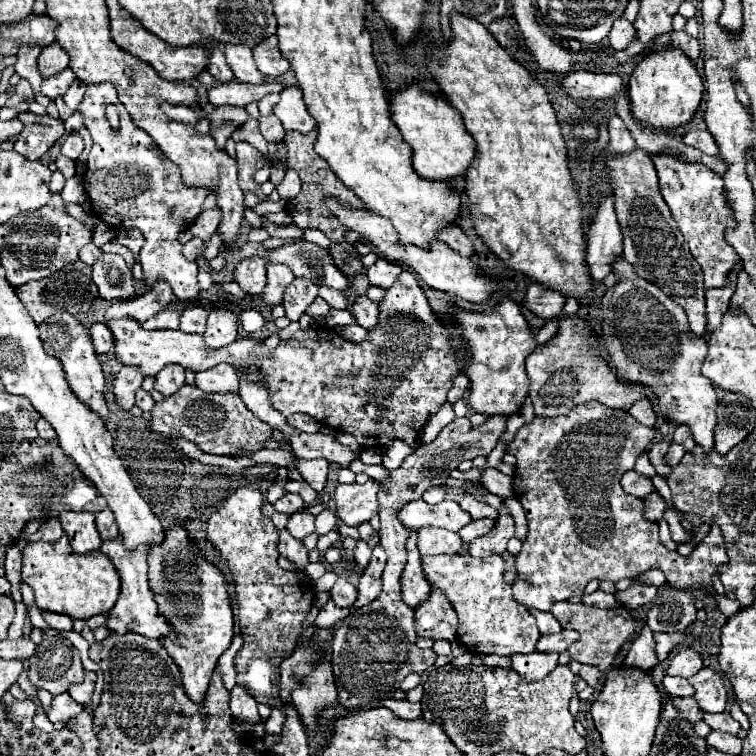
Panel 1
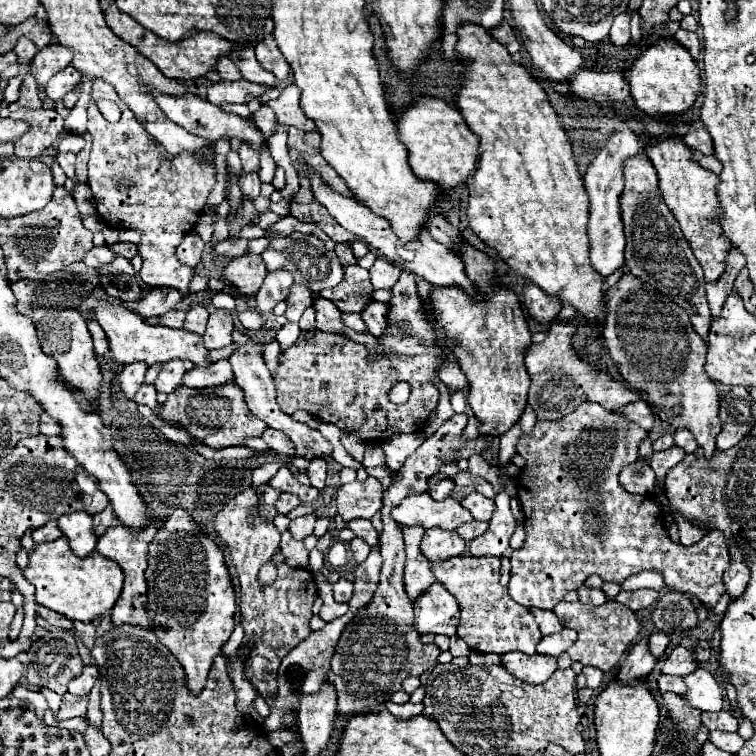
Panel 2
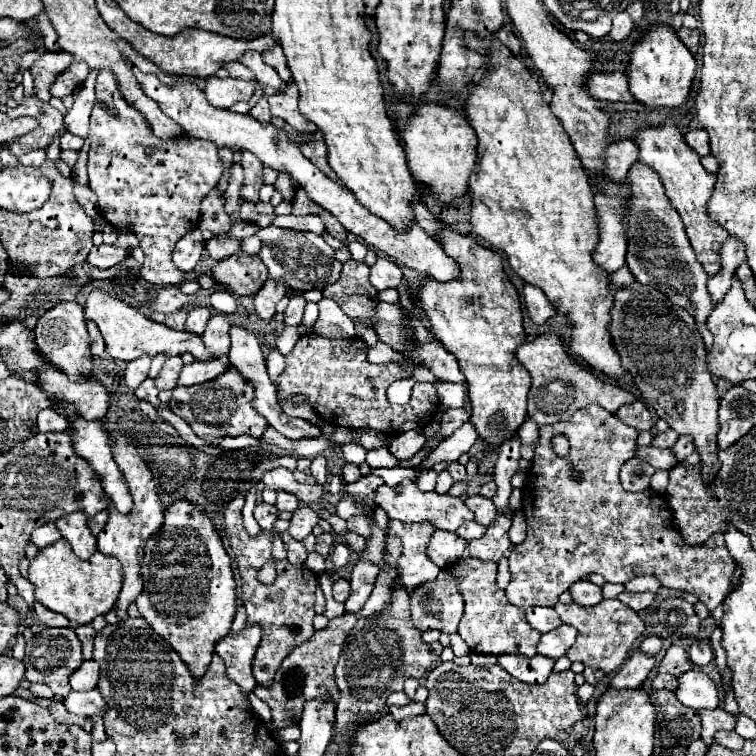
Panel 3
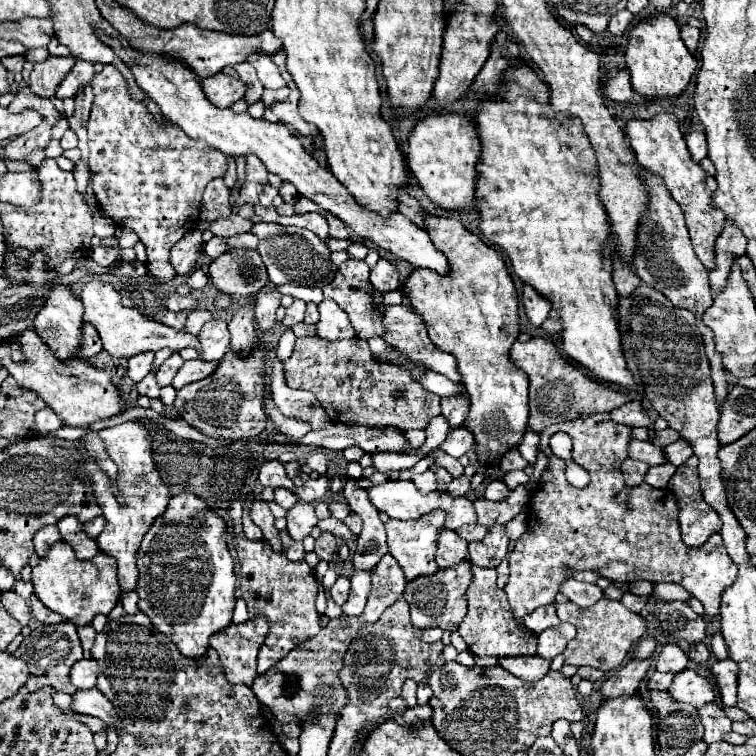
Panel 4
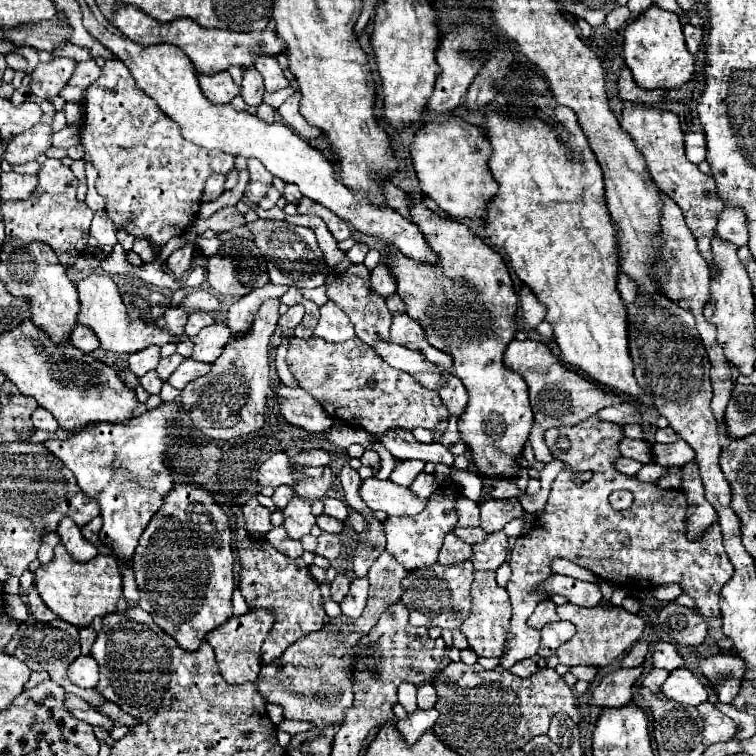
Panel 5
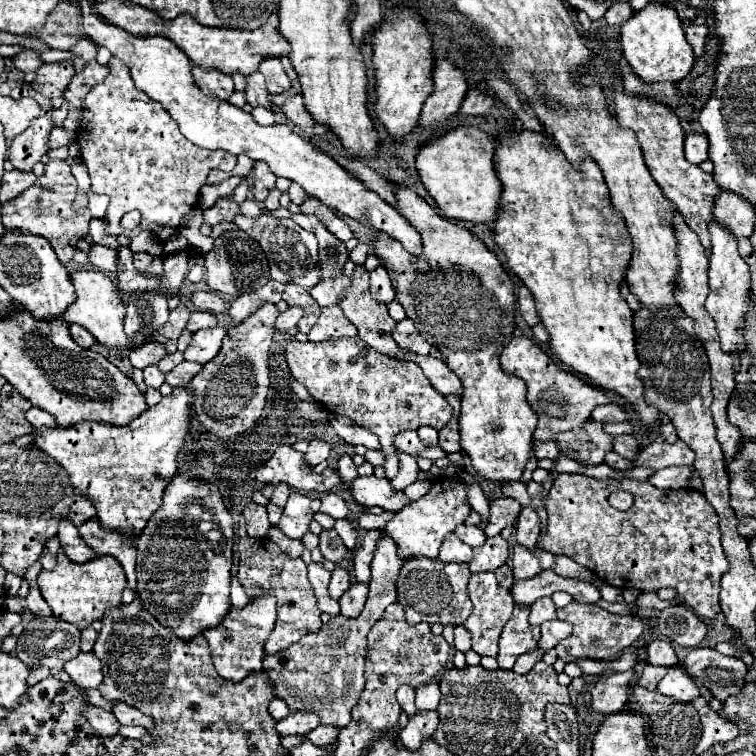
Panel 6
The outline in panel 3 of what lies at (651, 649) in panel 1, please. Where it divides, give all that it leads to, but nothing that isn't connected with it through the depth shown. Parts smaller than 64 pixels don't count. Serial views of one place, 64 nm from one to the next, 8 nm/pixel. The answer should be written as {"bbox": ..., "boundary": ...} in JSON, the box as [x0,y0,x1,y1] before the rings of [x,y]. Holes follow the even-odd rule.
{"bbox":[610,648,656,690],"boundary":[[[640,648],[632,652],[632,656],[620,666],[620,670],[614,674],[610,688],[622,690],[622,688],[640,688],[642,682],[648,678],[650,670],[654,668],[656,660],[648,654],[644,654]]]}

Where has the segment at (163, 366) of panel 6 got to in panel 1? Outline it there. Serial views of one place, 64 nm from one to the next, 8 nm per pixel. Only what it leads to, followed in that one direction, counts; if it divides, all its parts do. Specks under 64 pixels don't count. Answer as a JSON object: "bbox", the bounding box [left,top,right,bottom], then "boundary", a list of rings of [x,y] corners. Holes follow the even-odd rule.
{"bbox":[154,364,184,396],"boundary":[[[168,364],[166,368],[162,368],[154,384],[154,388],[164,396],[176,394],[182,386],[184,386],[184,368],[180,368],[178,364]]]}

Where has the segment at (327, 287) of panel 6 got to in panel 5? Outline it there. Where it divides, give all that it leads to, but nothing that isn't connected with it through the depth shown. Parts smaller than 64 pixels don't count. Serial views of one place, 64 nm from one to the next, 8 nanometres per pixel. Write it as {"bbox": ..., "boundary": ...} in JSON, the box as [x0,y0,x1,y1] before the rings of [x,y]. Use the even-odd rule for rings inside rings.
{"bbox":[300,284,328,306],"boundary":[[[324,284],[324,286],[313,289],[304,288],[300,289],[300,292],[306,299],[315,302],[318,306],[322,306],[322,304],[326,304],[326,302],[328,302],[328,296],[326,296],[326,286],[328,286],[328,284]]]}

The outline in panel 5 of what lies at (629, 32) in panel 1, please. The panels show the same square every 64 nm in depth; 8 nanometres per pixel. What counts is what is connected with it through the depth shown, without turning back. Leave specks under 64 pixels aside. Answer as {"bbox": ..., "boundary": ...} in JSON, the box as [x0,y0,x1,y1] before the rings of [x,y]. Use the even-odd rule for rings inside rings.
{"bbox":[606,6,632,30],"boundary":[[[622,6],[622,8],[616,8],[616,10],[612,10],[612,12],[608,14],[606,26],[608,26],[610,30],[620,30],[630,18],[632,18],[632,12],[628,10],[628,6]]]}

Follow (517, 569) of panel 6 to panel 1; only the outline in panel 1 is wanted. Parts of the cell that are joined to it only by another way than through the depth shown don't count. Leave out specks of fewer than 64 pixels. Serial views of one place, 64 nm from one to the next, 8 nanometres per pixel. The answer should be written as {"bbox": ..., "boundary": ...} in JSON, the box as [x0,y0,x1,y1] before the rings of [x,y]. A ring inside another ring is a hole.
{"bbox":[508,402,728,611],"boundary":[[[588,402],[588,404],[580,404],[576,408],[572,408],[572,412],[564,414],[564,416],[556,416],[556,418],[540,418],[536,416],[530,424],[522,426],[518,430],[518,434],[514,436],[514,440],[510,442],[508,446],[508,452],[512,456],[516,456],[516,472],[514,472],[514,494],[516,498],[520,500],[524,512],[526,512],[526,518],[528,518],[528,540],[522,544],[522,552],[516,554],[516,568],[518,568],[518,576],[512,584],[512,590],[514,590],[514,598],[518,602],[524,602],[526,606],[534,606],[534,608],[549,611],[552,608],[554,602],[560,602],[560,600],[568,600],[576,594],[582,594],[584,586],[596,578],[596,580],[610,580],[610,582],[618,582],[622,578],[628,578],[628,580],[636,580],[636,576],[644,574],[646,570],[652,570],[652,568],[658,568],[666,574],[666,580],[670,586],[674,588],[680,588],[680,590],[698,590],[698,588],[704,588],[708,594],[710,594],[710,588],[712,588],[712,578],[716,576],[716,568],[720,564],[726,564],[728,562],[728,556],[726,556],[726,548],[724,548],[724,540],[722,540],[722,534],[720,534],[720,528],[715,523],[711,524],[710,530],[704,540],[694,548],[694,552],[688,556],[688,558],[682,558],[680,554],[676,552],[670,552],[662,542],[660,542],[660,536],[658,536],[658,524],[654,522],[646,522],[642,518],[642,510],[644,510],[644,502],[636,496],[630,496],[622,490],[620,482],[616,482],[616,478],[622,478],[624,472],[628,472],[630,468],[634,468],[634,462],[636,458],[648,448],[648,444],[656,438],[656,428],[648,428],[648,426],[642,426],[634,416],[630,416],[628,410],[612,410],[612,408],[604,408],[604,404],[600,402]]]}

